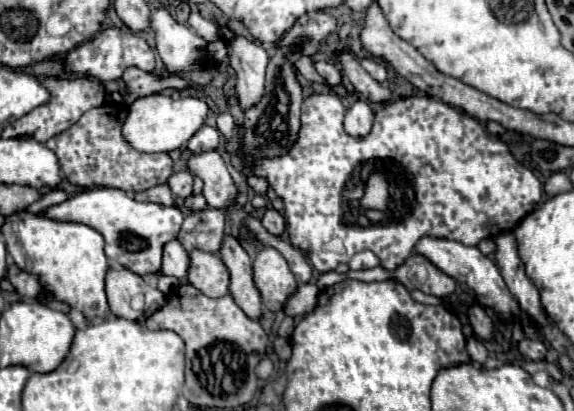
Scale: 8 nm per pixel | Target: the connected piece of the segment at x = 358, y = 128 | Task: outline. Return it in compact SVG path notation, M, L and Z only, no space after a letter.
M357 100L345 114L345 132L349 136L365 136L373 126L373 110L367 102Z

